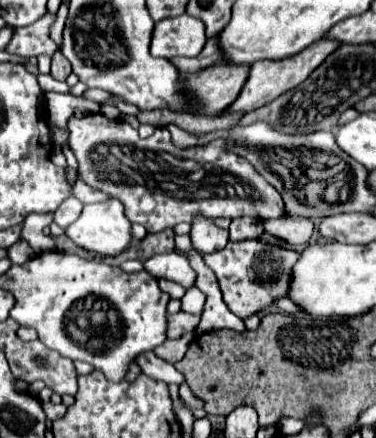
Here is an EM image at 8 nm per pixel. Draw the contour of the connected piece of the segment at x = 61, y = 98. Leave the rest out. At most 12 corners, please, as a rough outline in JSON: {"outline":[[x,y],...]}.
{"outline":[[45,93],[49,123],[67,127],[75,111],[99,111],[99,103]]}

